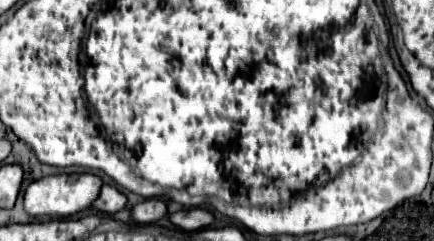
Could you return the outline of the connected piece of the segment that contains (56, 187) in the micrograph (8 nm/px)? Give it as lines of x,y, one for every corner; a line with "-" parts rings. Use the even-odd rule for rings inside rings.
81,172
81,174
55,174
55,176
45,176
33,184
29,184
25,192
25,212
29,216
51,216
51,218
63,218
77,214
85,208
89,208
95,200
97,194
101,192
103,180
95,174

